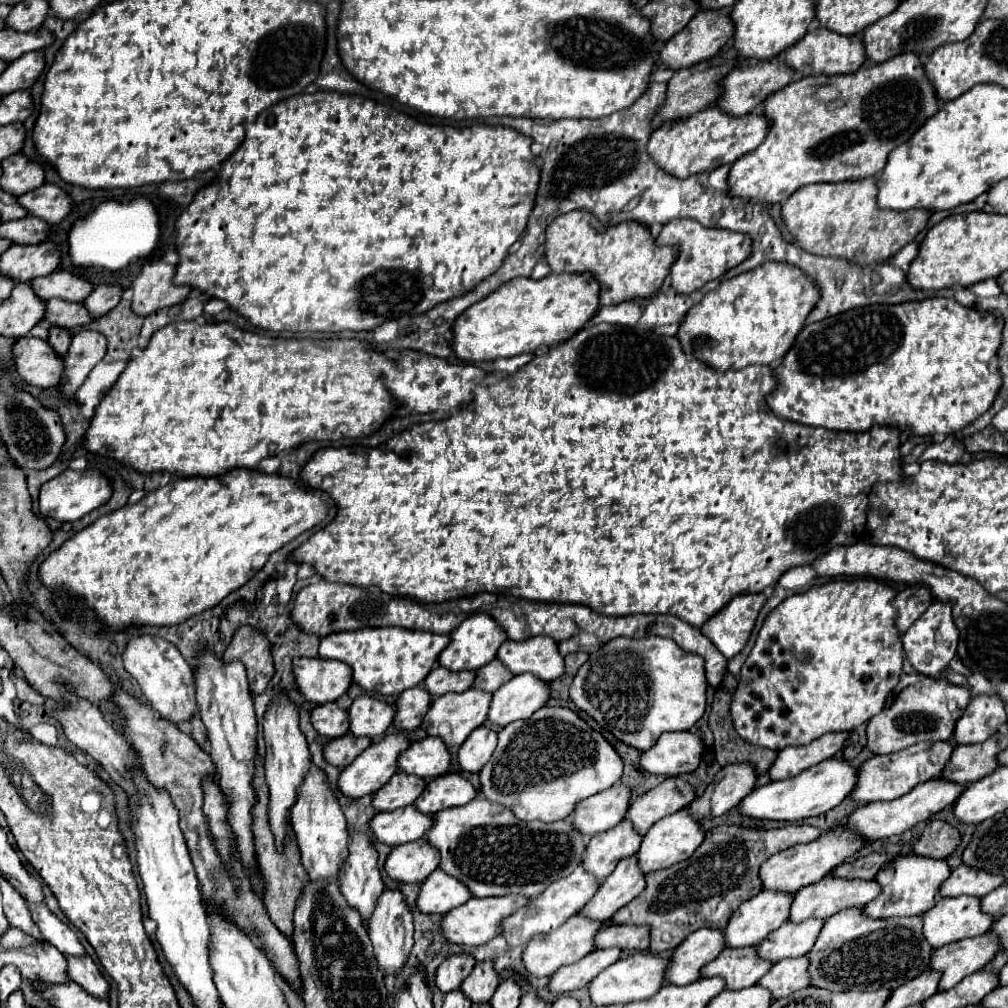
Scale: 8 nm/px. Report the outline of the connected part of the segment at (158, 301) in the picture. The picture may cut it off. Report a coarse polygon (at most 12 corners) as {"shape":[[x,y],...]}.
{"shape":[[143,265],[131,283],[131,311],[147,317],[183,301],[175,265]]}

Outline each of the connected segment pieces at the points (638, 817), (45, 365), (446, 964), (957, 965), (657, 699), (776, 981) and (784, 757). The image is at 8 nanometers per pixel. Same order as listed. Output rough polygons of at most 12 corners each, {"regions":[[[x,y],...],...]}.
{"regions":[[[679,777],[631,801],[625,819],[639,835],[693,801]],[[21,337],[11,345],[19,377],[55,387],[63,359],[47,341]],[[453,955],[437,969],[443,995],[459,989],[475,967],[471,955]],[[985,933],[935,949],[937,991],[983,969],[999,951]],[[661,637],[589,655],[569,697],[647,751],[705,711],[703,659]],[[807,957],[783,959],[757,981],[773,999],[807,987]],[[827,733],[787,747],[771,763],[773,781],[833,757],[849,733]]]}

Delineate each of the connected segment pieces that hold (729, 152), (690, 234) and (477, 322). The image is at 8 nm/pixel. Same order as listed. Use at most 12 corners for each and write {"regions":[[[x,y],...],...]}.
{"regions":[[[717,107],[663,123],[647,153],[687,179],[763,143],[761,113]],[[691,219],[665,223],[655,245],[679,249],[671,287],[691,293],[745,261],[747,235]],[[589,273],[517,277],[465,309],[465,363],[535,353],[597,311]]]}

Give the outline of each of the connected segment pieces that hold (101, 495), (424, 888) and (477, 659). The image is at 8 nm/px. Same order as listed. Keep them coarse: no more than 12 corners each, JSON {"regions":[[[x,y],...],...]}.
{"regions":[[[63,471],[39,491],[45,519],[77,521],[111,497],[99,471]],[[435,869],[417,895],[421,913],[447,913],[471,893]],[[485,613],[467,617],[437,665],[475,671],[507,639]]]}

